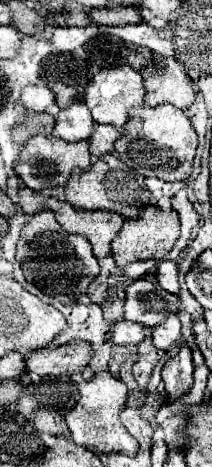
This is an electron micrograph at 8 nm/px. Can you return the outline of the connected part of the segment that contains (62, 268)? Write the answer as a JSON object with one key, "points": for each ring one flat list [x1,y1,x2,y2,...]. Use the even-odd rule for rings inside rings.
{"points":[[42,208,36,214,26,216,26,224,20,232,20,240,16,244,16,260,22,264,24,278,28,282,44,280,46,284,54,282,54,290,58,294,68,296,68,300,76,302,78,294,86,294,90,282,98,274,98,260,92,254,90,242,80,234,66,232,54,218,52,210],[72,296,72,298,70,298]]}

